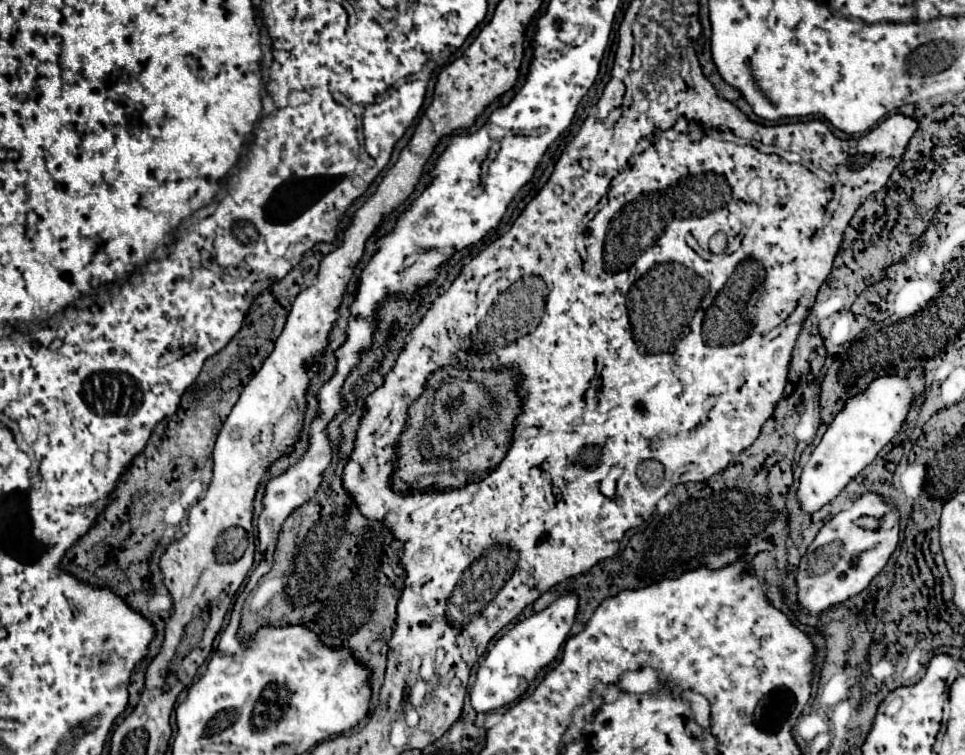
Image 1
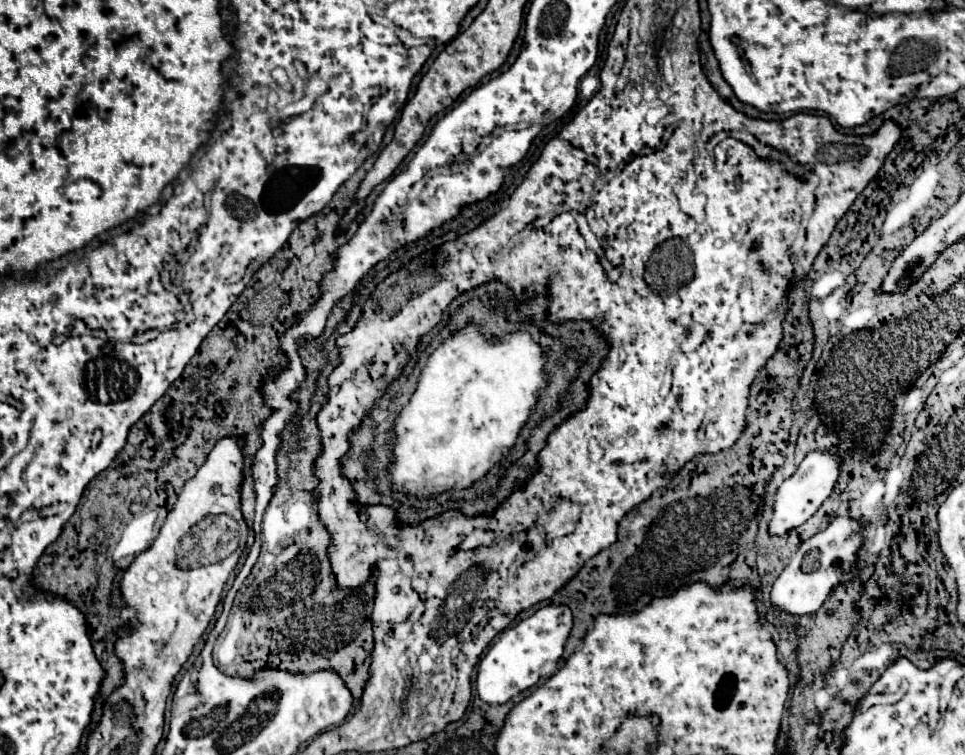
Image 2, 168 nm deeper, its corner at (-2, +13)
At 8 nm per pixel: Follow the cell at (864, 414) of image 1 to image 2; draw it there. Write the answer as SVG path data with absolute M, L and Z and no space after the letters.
M831 447L827 451L809 451L801 461L801 465L797 467L797 471L779 487L775 495L775 513L769 523L769 533L783 535L789 529L795 529L797 525L805 523L821 507L821 503L831 495L839 479L841 463L843 461L837 447Z

